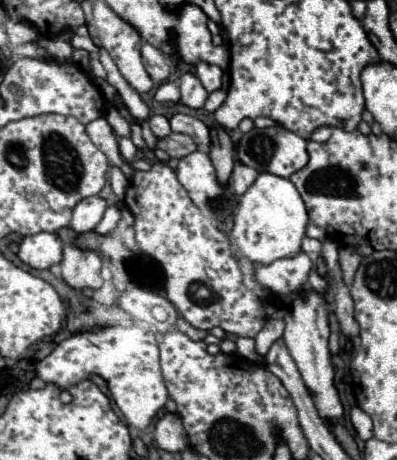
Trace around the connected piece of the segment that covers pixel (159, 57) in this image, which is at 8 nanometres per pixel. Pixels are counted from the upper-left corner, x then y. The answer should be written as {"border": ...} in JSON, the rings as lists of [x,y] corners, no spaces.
{"border":[[[143,44],[141,56],[143,56],[145,70],[149,72],[149,76],[153,78],[153,82],[157,82],[157,84],[165,82],[167,76],[169,76],[169,72],[171,72],[169,58],[161,50],[157,50],[155,46],[151,46],[151,44]]]}

